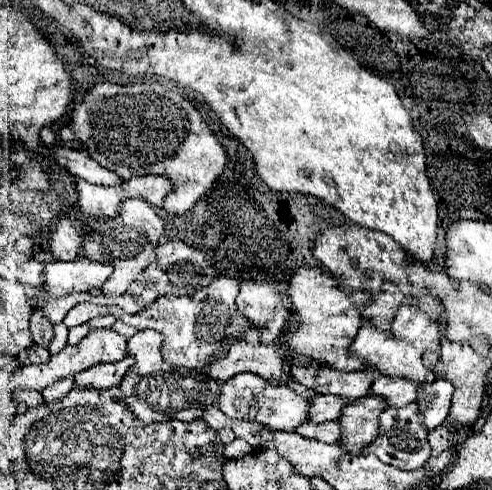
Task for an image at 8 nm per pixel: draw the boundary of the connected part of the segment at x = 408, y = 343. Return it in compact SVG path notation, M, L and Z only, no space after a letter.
M399 306L397 316L391 324L391 338L385 332L379 332L373 324L365 324L351 344L351 356L361 358L367 370L381 372L383 376L391 378L407 378L419 384L433 382L435 374L421 362L425 352L439 352L441 342L441 326L443 322L431 320L425 312L419 312L413 306Z

